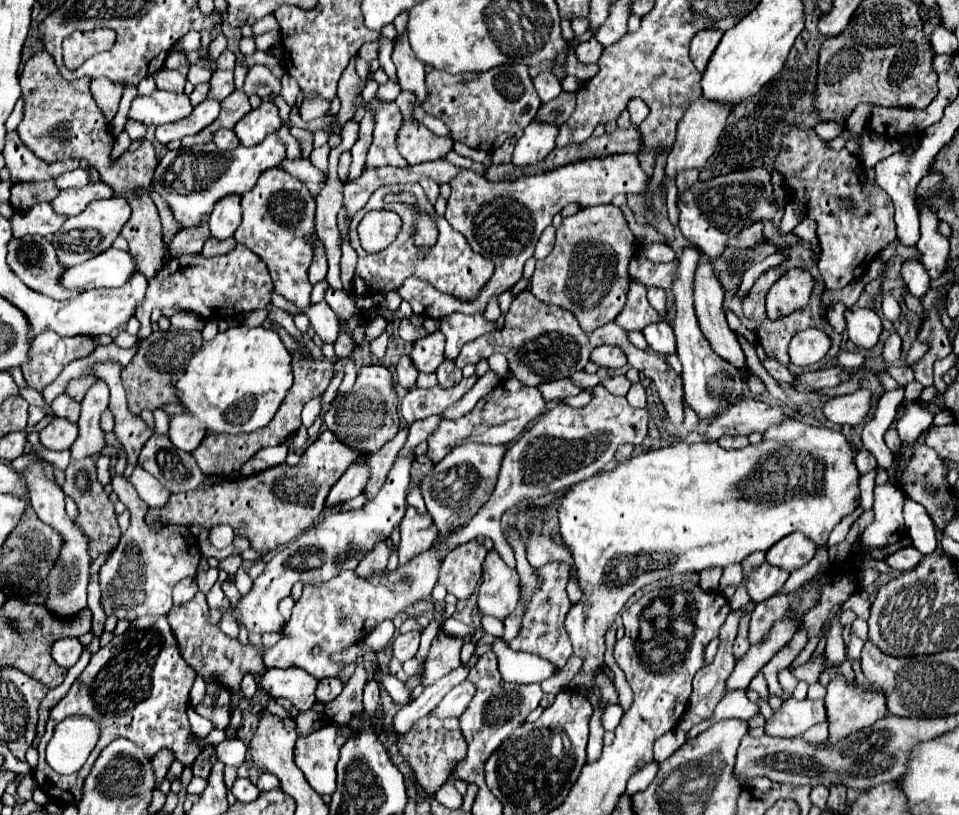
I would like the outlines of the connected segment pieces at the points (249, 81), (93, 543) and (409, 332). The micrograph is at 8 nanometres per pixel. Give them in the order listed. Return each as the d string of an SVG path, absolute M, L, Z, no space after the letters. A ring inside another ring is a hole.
M255 65L247 73L244 83L244 91L248 96L251 96L256 93L256 90L262 84L271 87L275 94L280 94L280 78L275 77L267 67L263 65Z
M88 459L88 461L70 461L70 465L68 465L68 469L66 469L66 485L62 487L64 489L64 493L68 493L74 501L76 501L76 505L78 505L78 519L74 519L76 521L76 527L86 535L86 539L88 539L88 555L90 555L90 559L92 561L96 561L96 557L98 555L110 555L110 551L118 545L118 541L120 541L120 527L118 527L118 523L116 523L116 515L114 515L114 505L110 503L110 499L108 499L108 495L104 493L104 487L98 483L98 479L96 479L96 465L94 465L94 461L92 459ZM78 473L86 473L86 477L88 477L88 489L80 489L78 485L76 485L76 475Z
M402 319L400 321L400 329L398 329L398 335L404 339L404 341L416 341L418 337L424 337L424 335L428 335L428 331L422 327L422 329L416 329L416 327L412 327L412 323L410 323L410 319Z

